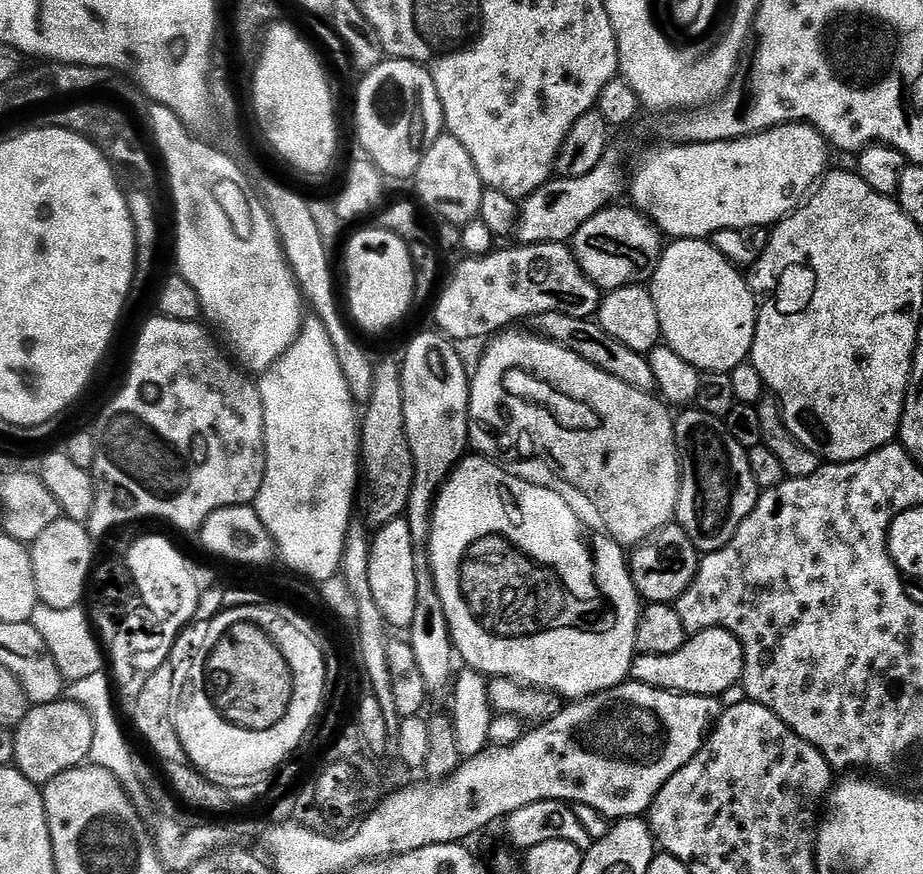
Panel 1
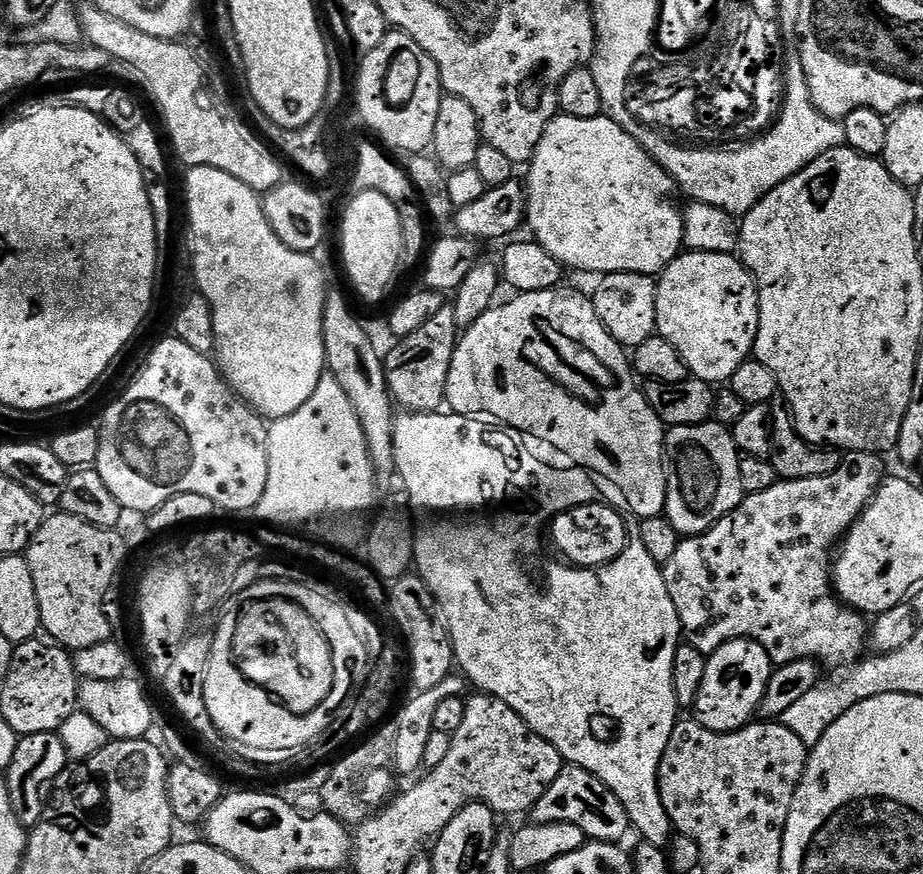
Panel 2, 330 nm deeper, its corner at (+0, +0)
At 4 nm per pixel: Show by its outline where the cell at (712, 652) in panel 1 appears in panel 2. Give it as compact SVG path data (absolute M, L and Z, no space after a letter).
M728 640L708 656L706 674L694 705L695 723L715 732L737 732L757 719L760 703L772 677L774 665L757 640Z

